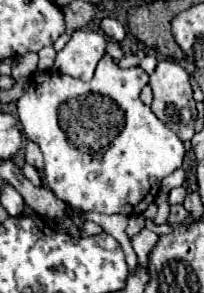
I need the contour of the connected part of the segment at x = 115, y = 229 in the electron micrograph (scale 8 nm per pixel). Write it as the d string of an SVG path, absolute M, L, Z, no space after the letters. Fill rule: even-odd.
M90 212L90 214L82 214L82 218L100 224L108 234L112 234L112 236L120 242L120 246L122 246L122 250L124 250L124 254L126 254L126 262L128 262L130 270L136 268L138 258L136 258L136 254L134 254L134 250L132 250L130 238L126 236L128 216L124 216L124 214L112 214L112 216L108 216L108 214L96 214L96 212Z

